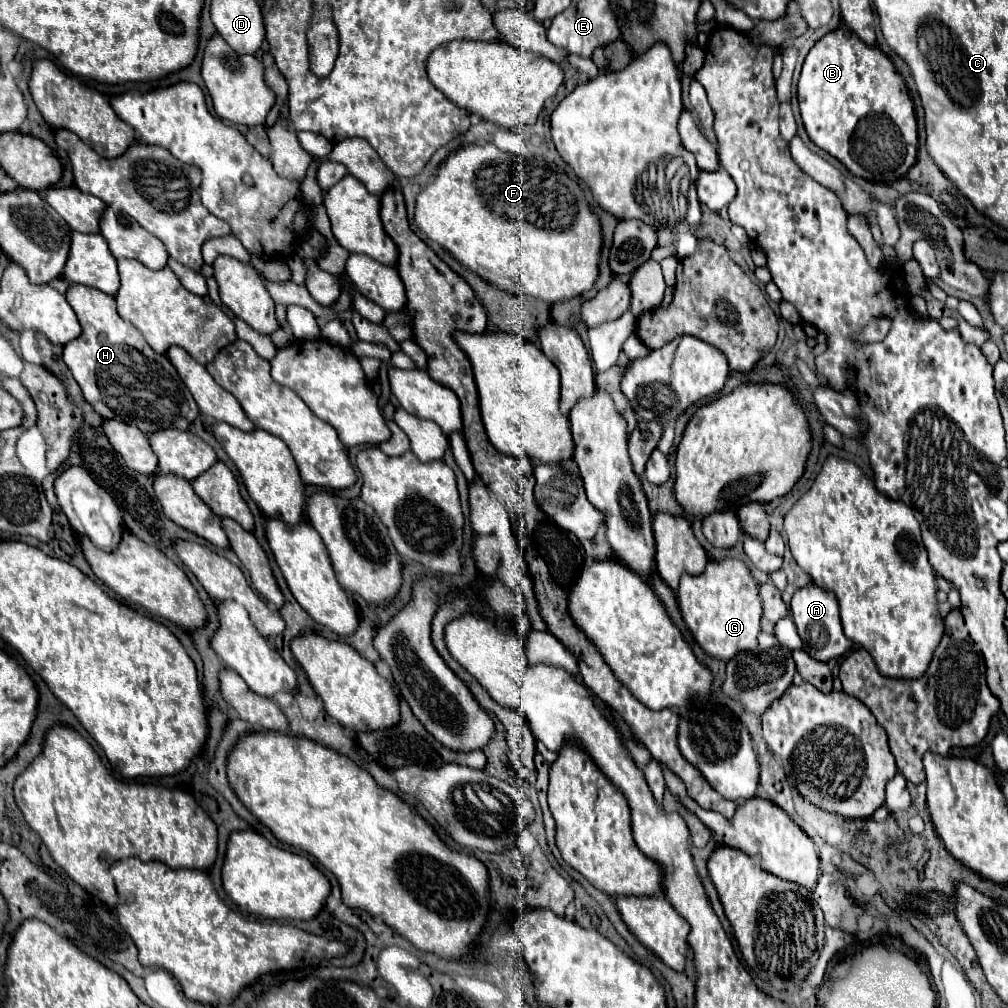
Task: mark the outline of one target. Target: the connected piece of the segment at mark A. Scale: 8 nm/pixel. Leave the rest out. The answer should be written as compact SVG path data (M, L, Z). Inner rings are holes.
M812 582L804 588L798 588L790 602L790 618L792 618L800 638L804 640L804 650L820 662L838 658L838 656L846 654L852 646L852 642L842 632L842 624L840 624L840 616L838 616L838 600L830 590L824 590Z

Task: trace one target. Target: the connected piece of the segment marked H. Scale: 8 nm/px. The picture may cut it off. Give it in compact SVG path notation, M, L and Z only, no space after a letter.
M72 284L66 292L66 300L80 320L82 334L64 346L64 362L94 410L104 420L122 420L146 434L164 428L188 430L200 414L194 398L180 380L172 380L176 376L164 376L164 380L158 382L158 376L148 372L148 362L160 362L160 374L178 374L168 356L154 352L140 330L120 318L114 296Z

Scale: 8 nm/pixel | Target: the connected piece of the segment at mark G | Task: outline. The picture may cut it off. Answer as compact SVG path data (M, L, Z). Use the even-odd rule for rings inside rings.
M726 556L722 560L708 560L702 574L682 574L676 598L686 626L710 656L726 662L730 656L736 656L736 652L756 648L762 600L758 582L740 558Z

